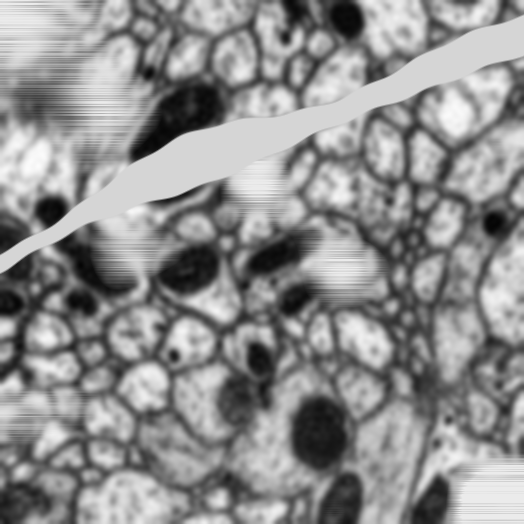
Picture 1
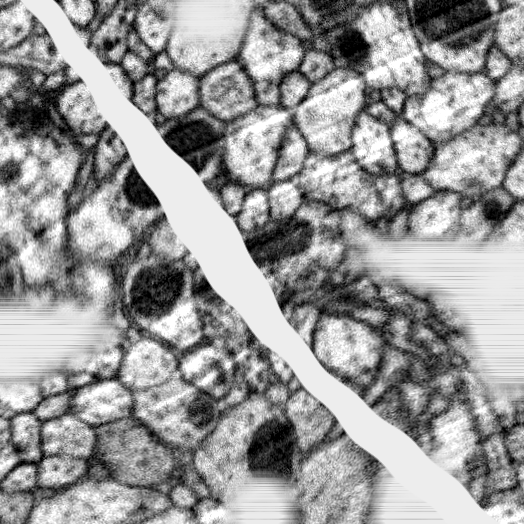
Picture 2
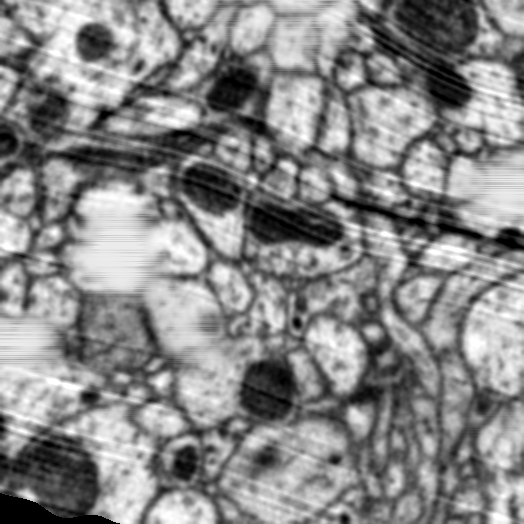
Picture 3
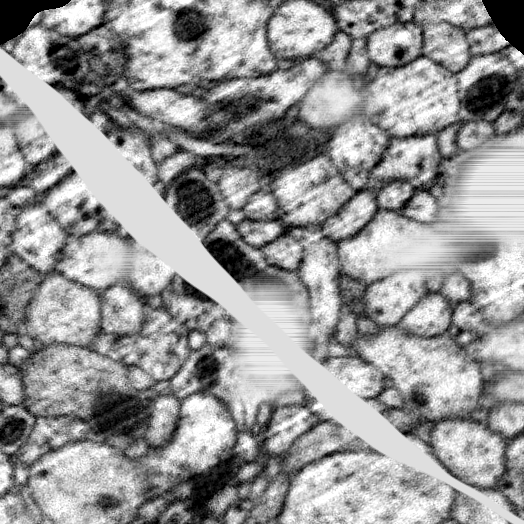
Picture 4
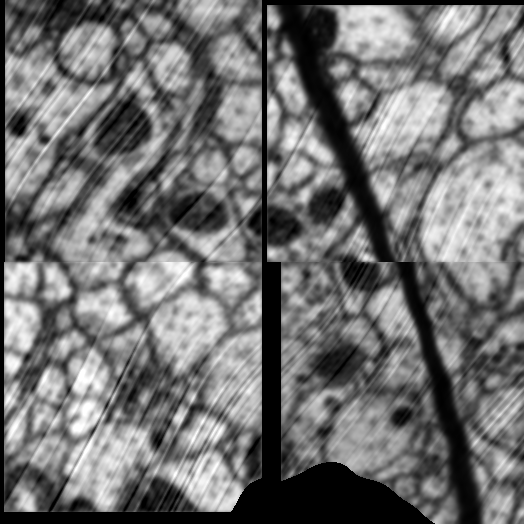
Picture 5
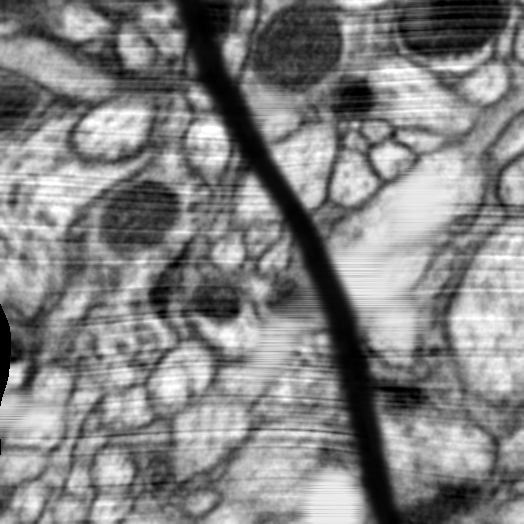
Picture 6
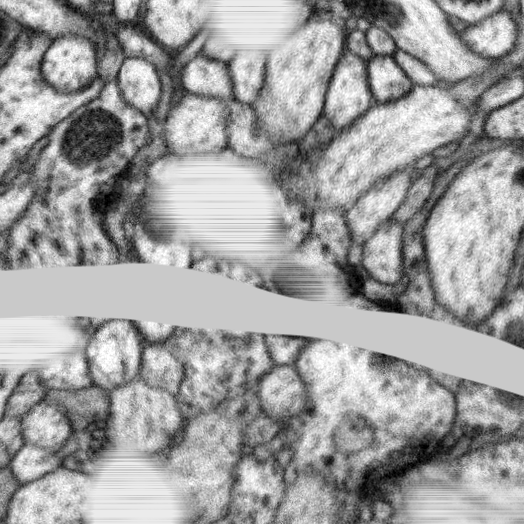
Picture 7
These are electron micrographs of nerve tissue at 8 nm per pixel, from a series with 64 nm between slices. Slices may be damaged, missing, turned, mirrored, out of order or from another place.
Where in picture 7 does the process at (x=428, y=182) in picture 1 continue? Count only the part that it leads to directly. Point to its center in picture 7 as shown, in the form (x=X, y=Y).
(x=387, y=79)

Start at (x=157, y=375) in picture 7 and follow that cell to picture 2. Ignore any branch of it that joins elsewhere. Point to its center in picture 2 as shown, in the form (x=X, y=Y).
(x=211, y=371)

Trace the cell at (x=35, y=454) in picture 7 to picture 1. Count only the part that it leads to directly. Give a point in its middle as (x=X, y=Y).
(x=105, y=456)

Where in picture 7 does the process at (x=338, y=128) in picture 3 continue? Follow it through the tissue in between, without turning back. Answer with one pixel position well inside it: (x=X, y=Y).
(x=248, y=66)

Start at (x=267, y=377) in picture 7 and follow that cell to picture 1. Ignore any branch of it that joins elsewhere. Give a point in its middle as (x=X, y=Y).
(x=361, y=392)

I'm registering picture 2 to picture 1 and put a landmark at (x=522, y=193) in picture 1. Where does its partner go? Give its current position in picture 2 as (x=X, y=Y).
(x=516, y=182)

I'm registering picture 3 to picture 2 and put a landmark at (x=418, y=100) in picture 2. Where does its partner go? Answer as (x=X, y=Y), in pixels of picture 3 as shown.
(x=498, y=148)

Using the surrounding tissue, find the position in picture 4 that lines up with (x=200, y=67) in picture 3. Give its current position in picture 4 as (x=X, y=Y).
(x=266, y=97)

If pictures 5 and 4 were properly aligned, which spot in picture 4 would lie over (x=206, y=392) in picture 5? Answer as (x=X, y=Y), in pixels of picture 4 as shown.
(x=24, y=361)

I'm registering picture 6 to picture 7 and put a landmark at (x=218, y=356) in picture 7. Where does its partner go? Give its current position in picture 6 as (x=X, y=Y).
(x=312, y=375)

